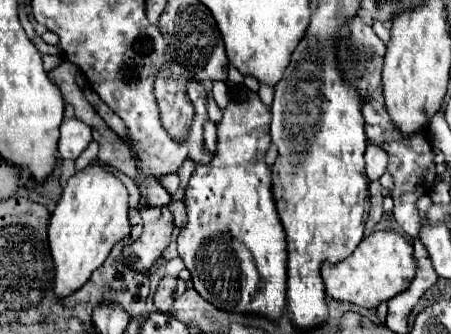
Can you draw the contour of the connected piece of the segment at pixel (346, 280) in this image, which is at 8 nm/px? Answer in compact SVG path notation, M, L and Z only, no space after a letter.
M373 231L357 245L357 249L343 261L331 265L323 263L321 275L325 281L327 295L337 301L349 301L365 309L375 309L381 301L409 289L411 279L415 277L417 261L413 255L413 245L399 235L397 231Z

